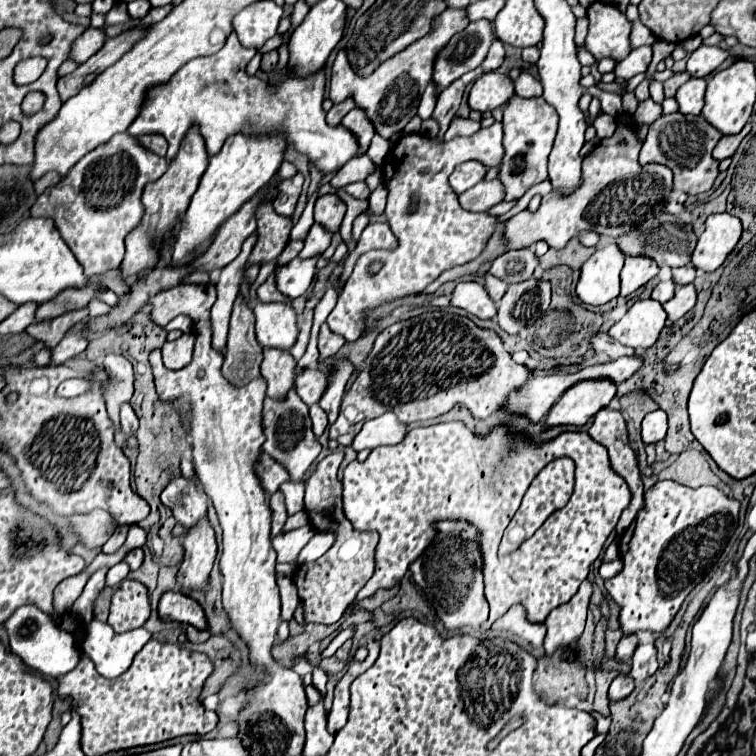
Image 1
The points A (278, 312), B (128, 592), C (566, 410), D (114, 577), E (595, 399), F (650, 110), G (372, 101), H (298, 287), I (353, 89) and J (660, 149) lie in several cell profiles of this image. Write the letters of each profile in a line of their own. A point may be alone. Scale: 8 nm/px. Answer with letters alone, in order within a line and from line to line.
A
B
C E
D
F
G I
H
J

